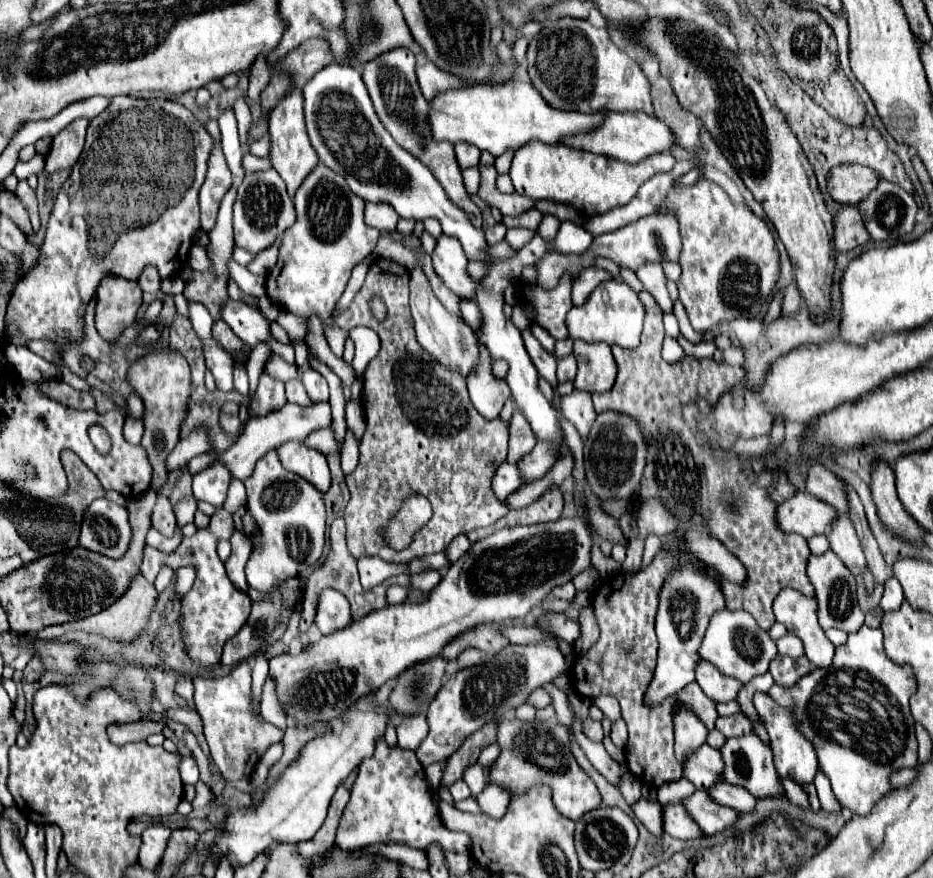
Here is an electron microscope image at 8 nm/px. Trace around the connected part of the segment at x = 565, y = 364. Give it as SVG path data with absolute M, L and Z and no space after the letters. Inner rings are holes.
M574 356L558 360L558 374L566 374L566 380L574 380L574 376L576 376L576 360L574 360Z

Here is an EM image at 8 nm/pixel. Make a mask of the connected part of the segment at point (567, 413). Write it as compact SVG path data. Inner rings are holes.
M574 390L570 396L562 396L560 412L566 420L570 420L576 426L576 430L582 438L588 436L588 432L596 420L596 412L592 406L592 394L590 392Z

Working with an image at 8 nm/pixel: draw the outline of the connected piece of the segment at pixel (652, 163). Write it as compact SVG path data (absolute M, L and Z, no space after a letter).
M514 154L510 166L510 178L518 194L530 196L534 200L552 200L574 206L586 216L606 214L612 208L628 204L638 188L650 180L654 174L670 172L674 166L672 154L656 154L644 160L644 172L612 172L612 158L598 154L598 158L532 158L532 154Z

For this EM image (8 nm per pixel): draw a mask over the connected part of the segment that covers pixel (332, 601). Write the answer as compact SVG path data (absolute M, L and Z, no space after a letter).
M326 588L320 594L316 626L320 628L322 634L332 634L336 630L342 630L348 624L352 624L352 612L348 600L340 592Z

